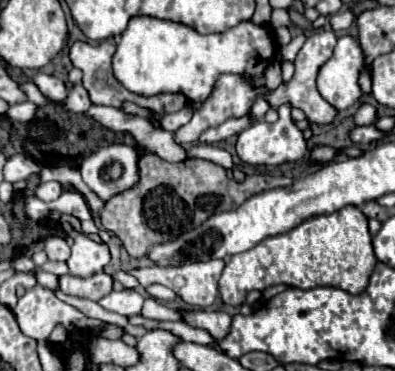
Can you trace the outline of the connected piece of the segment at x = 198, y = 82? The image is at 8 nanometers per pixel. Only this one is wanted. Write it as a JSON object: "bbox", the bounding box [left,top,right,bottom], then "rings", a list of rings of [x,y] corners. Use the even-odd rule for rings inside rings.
{"bbox":[114,17,276,101],"rings":[[[132,17],[114,53],[114,77],[138,95],[184,93],[190,101],[206,101],[222,73],[244,75],[252,87],[266,85],[264,71],[274,61],[276,41],[266,25],[242,21],[234,29],[200,35],[188,25],[154,17]]]}

